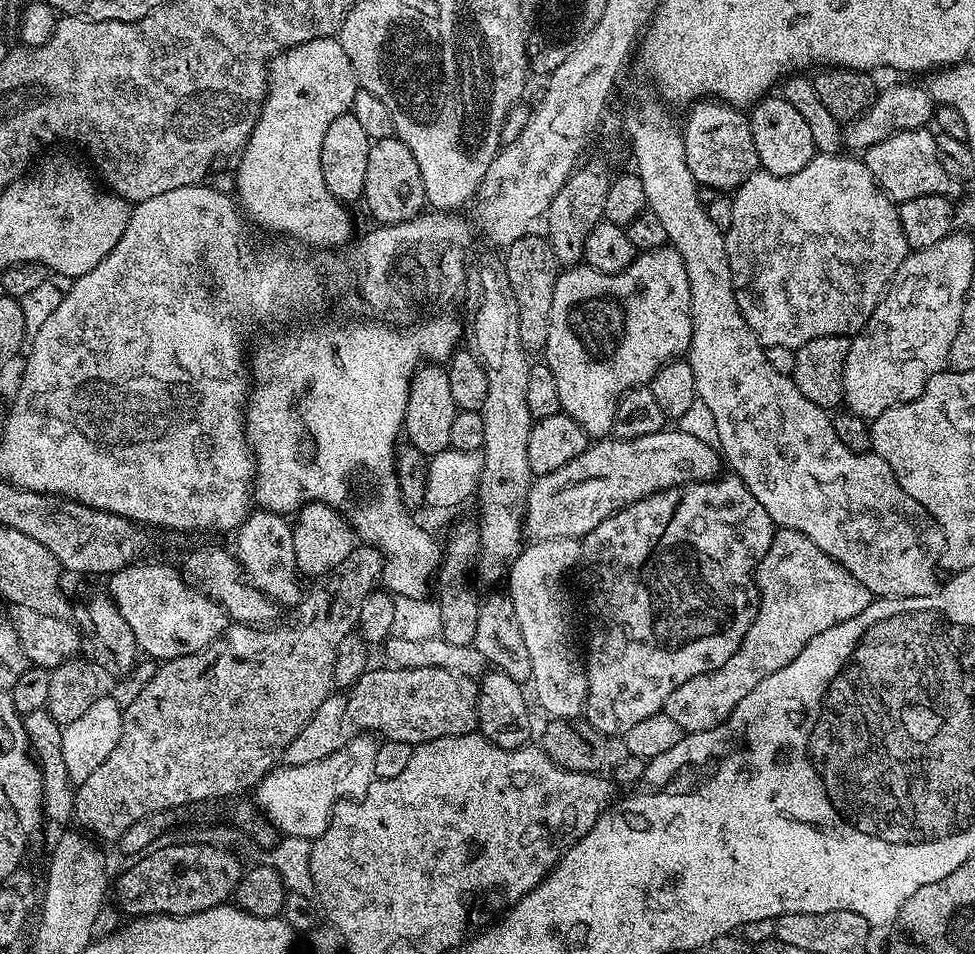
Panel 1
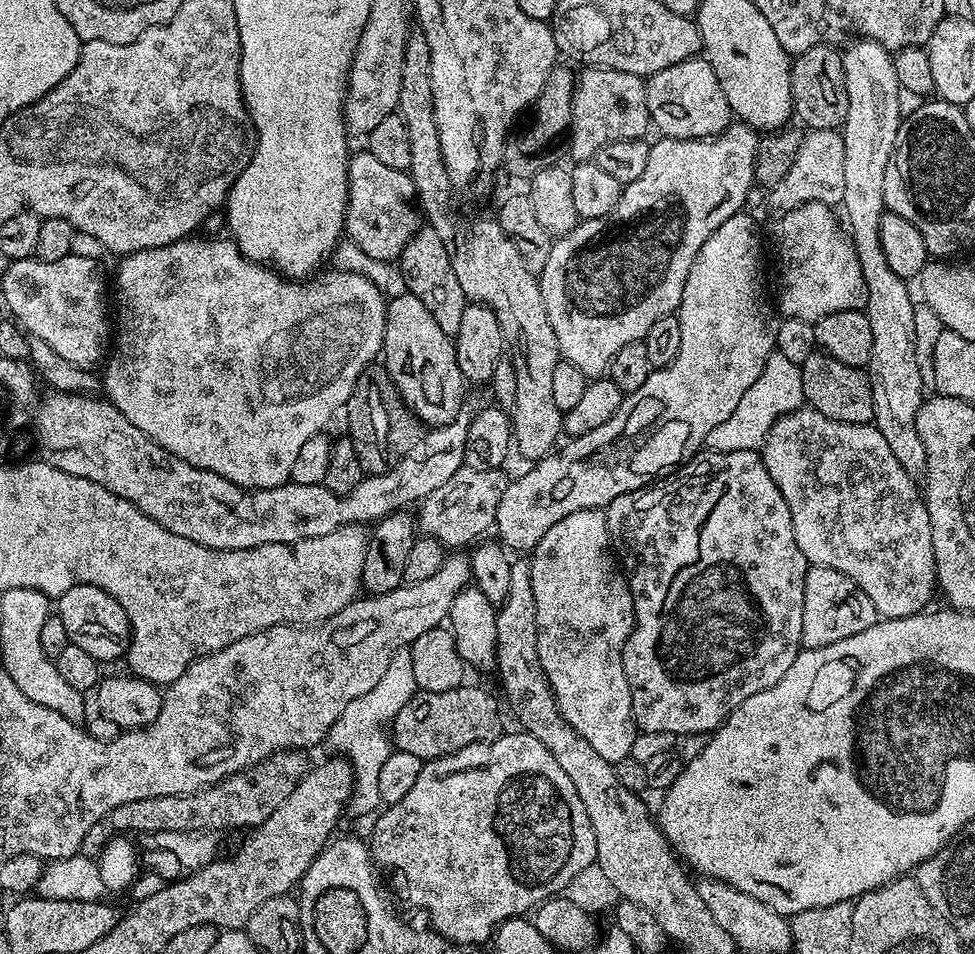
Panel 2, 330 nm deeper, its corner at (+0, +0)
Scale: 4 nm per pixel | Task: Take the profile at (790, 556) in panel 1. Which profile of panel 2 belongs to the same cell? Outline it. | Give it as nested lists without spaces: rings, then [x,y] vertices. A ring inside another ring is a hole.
[[[826,566],[809,567],[806,574],[806,590],[802,598],[802,636],[804,648],[821,648],[830,646],[830,642],[838,642],[842,638],[850,638],[850,634],[862,634],[878,617],[874,610],[874,602],[866,598],[866,594],[846,574]]]

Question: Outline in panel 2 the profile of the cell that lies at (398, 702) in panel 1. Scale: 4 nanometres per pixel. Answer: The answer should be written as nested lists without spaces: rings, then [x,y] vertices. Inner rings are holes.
[[[461,686],[445,692],[422,692],[416,695],[398,710],[398,714],[390,722],[390,739],[399,751],[414,754],[414,758],[436,760],[440,756],[449,756],[471,744],[487,744],[489,740],[496,740],[505,731],[506,725],[500,717],[500,704],[484,688],[468,688]]]

